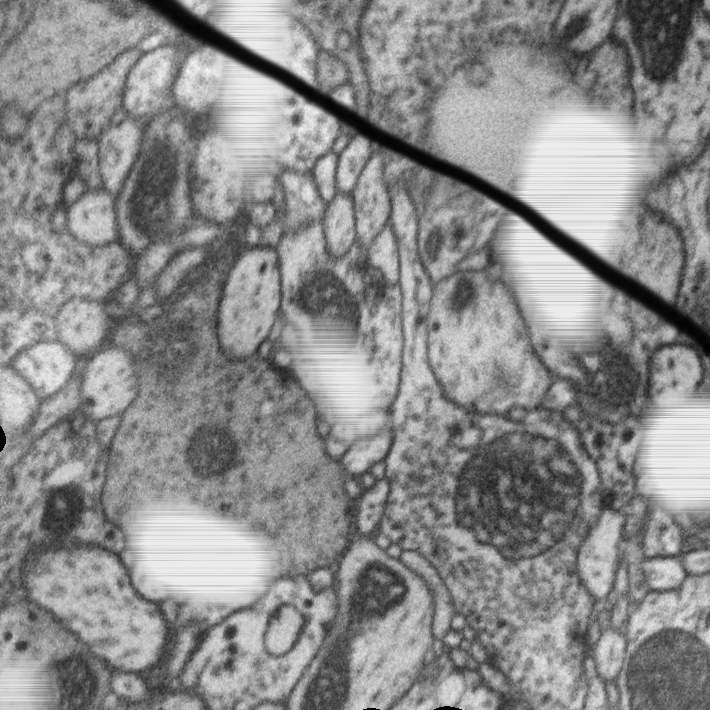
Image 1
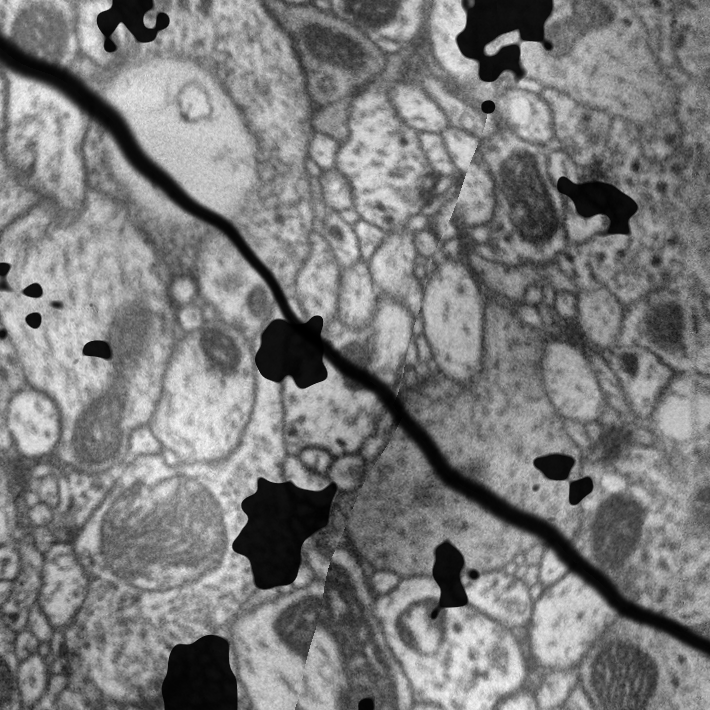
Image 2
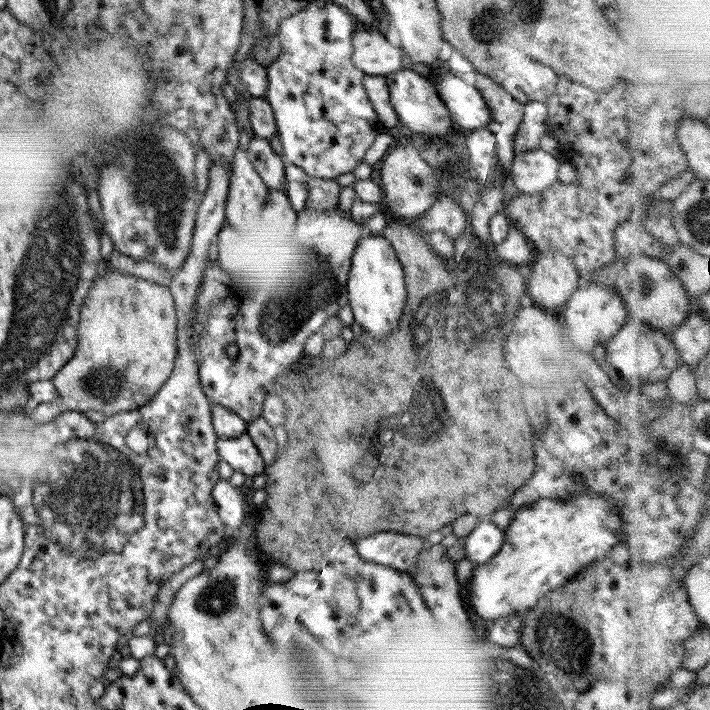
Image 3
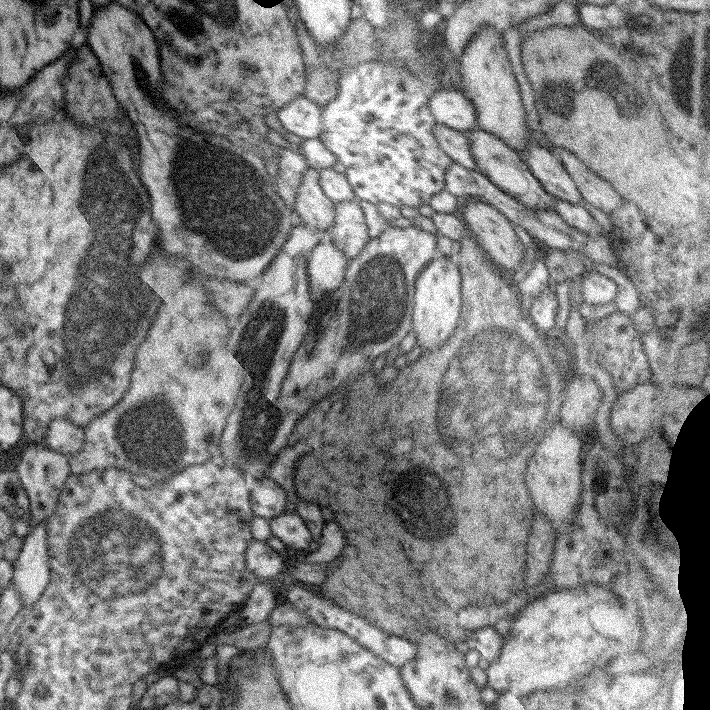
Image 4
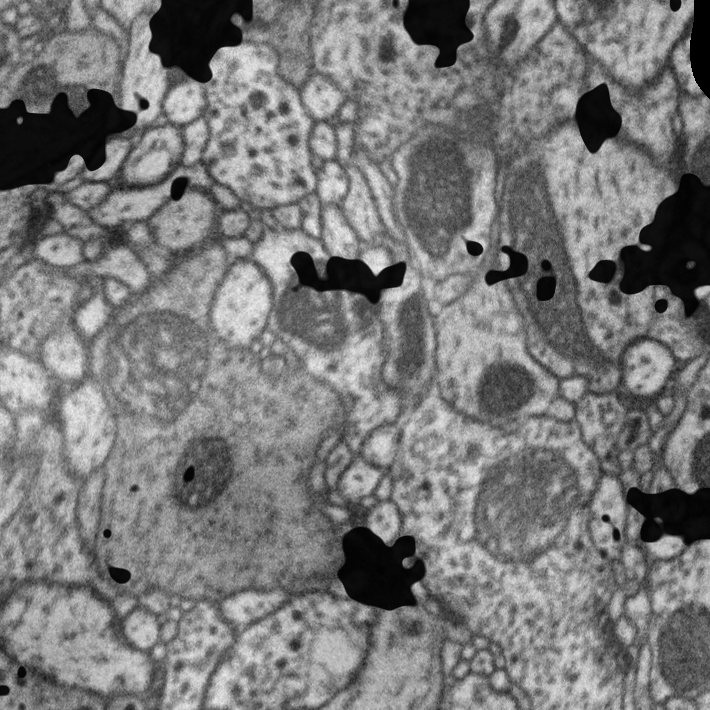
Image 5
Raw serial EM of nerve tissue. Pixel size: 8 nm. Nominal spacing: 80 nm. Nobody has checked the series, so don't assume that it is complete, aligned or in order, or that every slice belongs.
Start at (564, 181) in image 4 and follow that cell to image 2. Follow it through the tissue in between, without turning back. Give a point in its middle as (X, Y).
(523, 111)

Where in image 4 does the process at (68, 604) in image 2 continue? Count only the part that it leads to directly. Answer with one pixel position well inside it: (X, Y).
(32, 574)

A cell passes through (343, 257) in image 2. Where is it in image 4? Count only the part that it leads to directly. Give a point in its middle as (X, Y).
(335, 184)

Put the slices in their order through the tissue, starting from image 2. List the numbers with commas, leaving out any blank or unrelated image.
2, 1, 3, 5, 4

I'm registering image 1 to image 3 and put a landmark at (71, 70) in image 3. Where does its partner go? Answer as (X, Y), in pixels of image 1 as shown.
(536, 107)

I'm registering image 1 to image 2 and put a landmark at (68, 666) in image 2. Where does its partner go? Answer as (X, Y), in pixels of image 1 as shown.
(576, 649)

